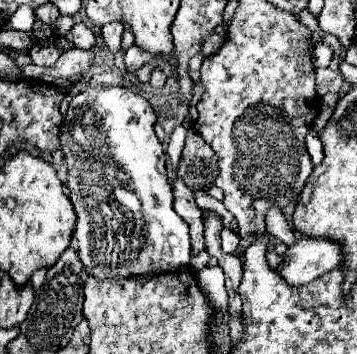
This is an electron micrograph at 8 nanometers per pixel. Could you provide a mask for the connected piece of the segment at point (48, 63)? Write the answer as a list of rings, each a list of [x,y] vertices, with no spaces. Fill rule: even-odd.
[[[39,42],[31,48],[31,60],[37,64],[37,66],[43,66],[43,68],[53,68],[57,58],[59,58],[59,50],[57,46],[53,44],[47,44],[47,42]]]

